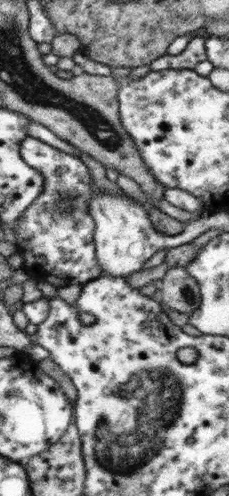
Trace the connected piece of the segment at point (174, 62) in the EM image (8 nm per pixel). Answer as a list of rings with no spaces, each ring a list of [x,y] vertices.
[[[193,37],[187,48],[176,55],[165,54],[161,55],[161,58],[156,58],[150,63],[151,71],[160,70],[194,70],[194,68],[200,62],[206,60],[207,55],[205,52],[205,38],[204,37]]]

